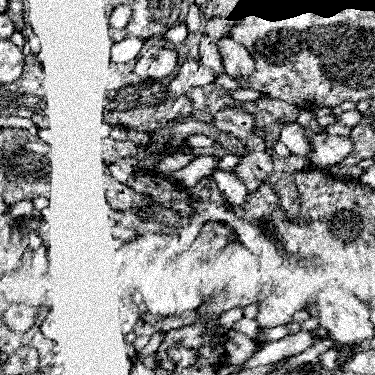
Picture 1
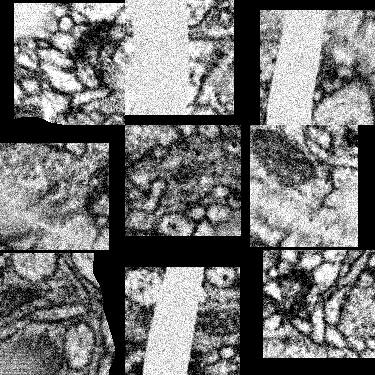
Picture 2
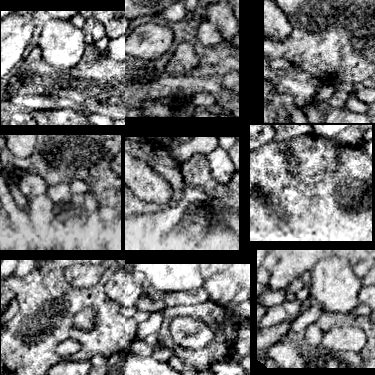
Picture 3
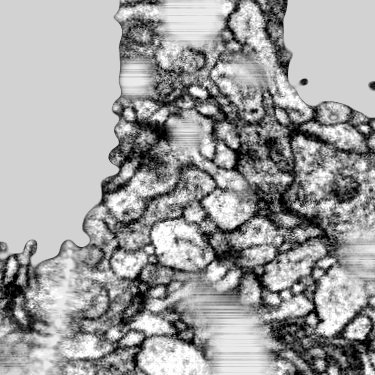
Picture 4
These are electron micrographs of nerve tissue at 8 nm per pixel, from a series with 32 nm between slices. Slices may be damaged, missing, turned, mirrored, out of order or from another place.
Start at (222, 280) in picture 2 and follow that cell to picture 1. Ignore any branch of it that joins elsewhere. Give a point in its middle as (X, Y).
(125, 50)

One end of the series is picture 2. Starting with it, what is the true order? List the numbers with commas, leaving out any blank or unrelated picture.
2, 3, 1, 4

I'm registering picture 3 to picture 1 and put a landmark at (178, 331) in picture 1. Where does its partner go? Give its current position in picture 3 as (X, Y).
(186, 309)

